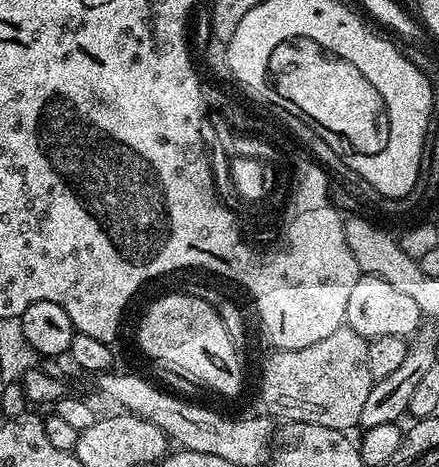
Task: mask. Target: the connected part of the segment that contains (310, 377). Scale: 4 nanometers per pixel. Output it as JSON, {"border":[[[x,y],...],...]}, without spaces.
{"border":[[[347,326],[334,330],[334,334],[330,334],[326,338],[321,338],[318,342],[313,342],[310,346],[302,346],[301,348],[282,348],[279,350],[269,351],[268,361],[264,364],[264,369],[260,372],[260,400],[264,403],[263,411],[269,417],[275,418],[280,422],[291,422],[294,424],[313,424],[314,426],[326,426],[330,430],[338,430],[339,432],[347,433],[348,428],[356,428],[362,418],[362,406],[366,403],[366,398],[370,395],[370,390],[374,383],[370,374],[370,358],[368,357],[368,340],[358,334],[352,328]]]}

